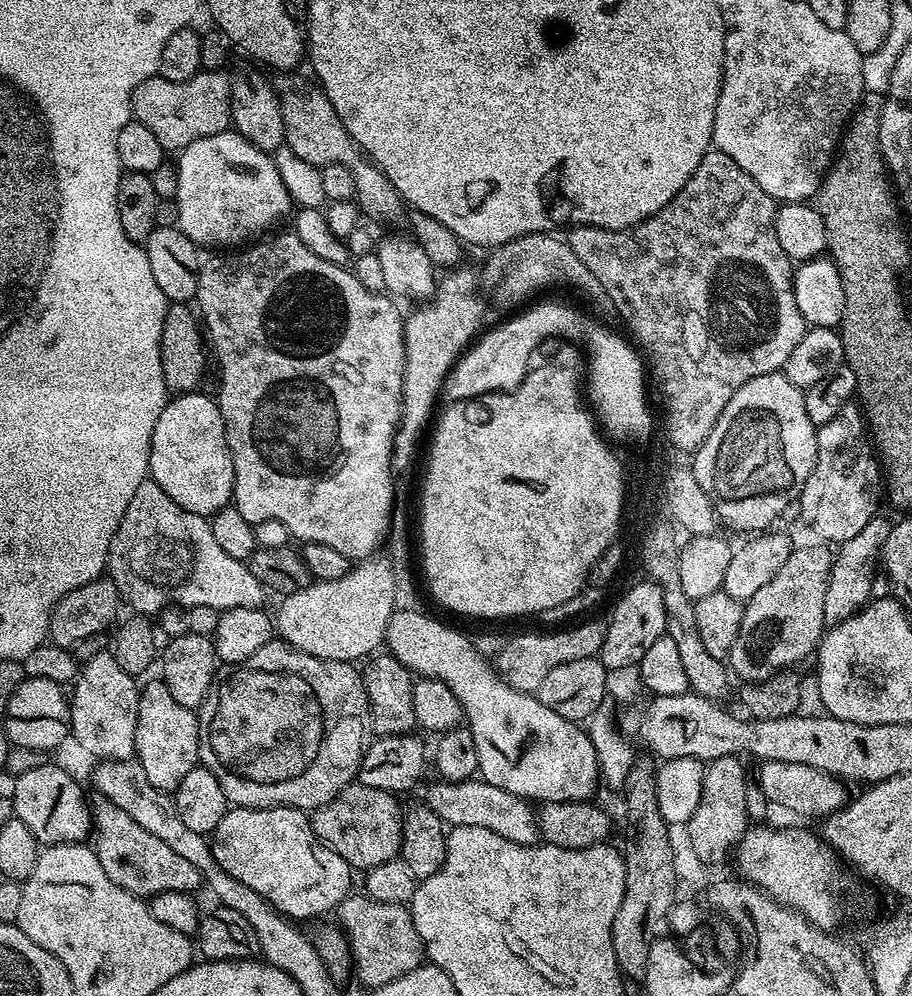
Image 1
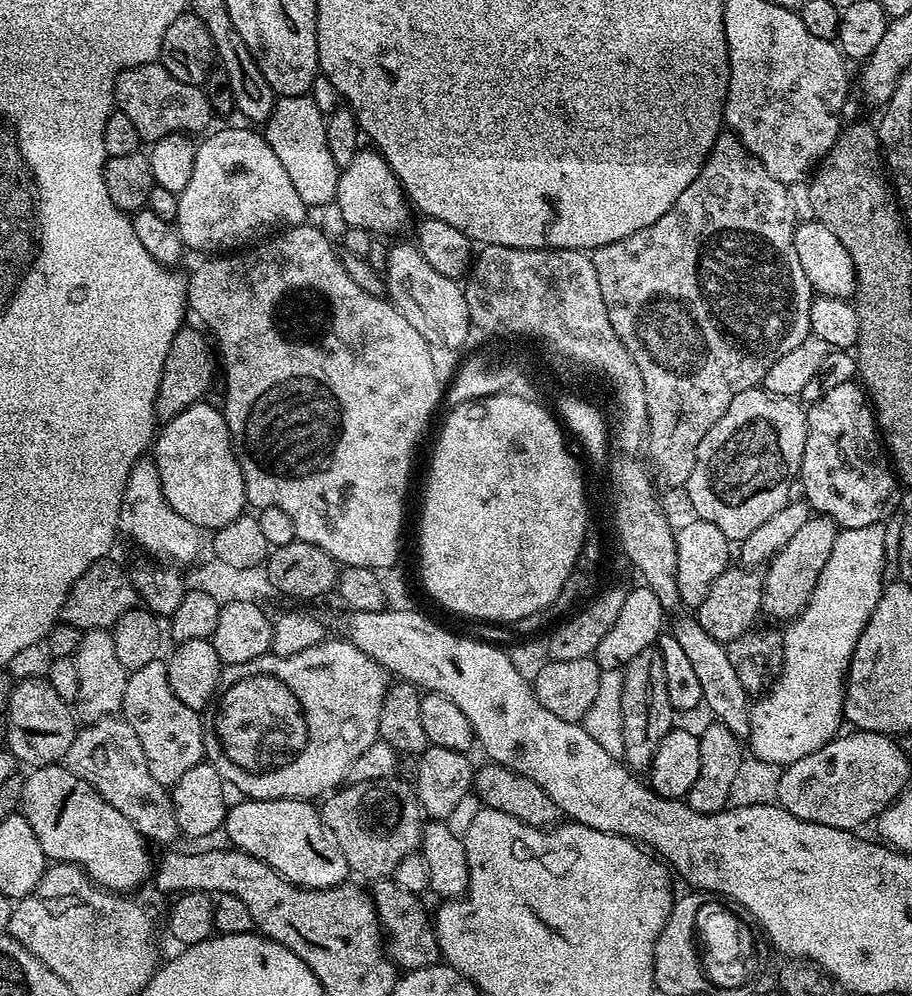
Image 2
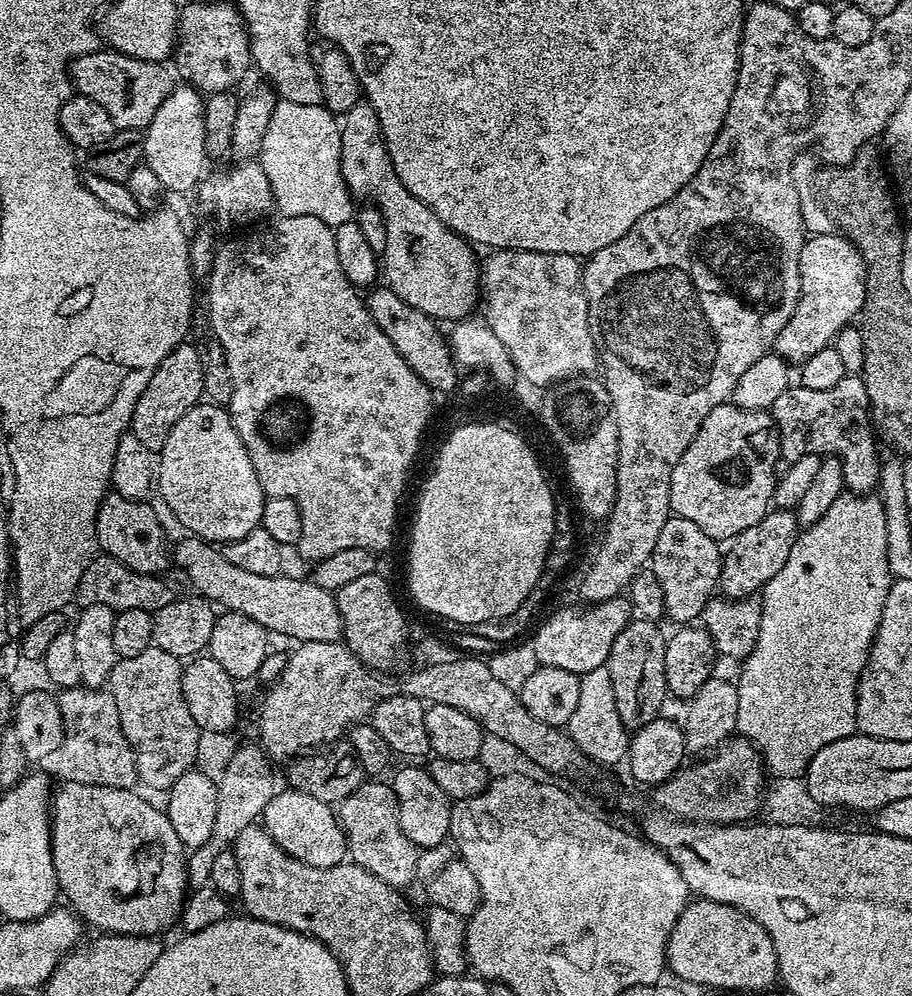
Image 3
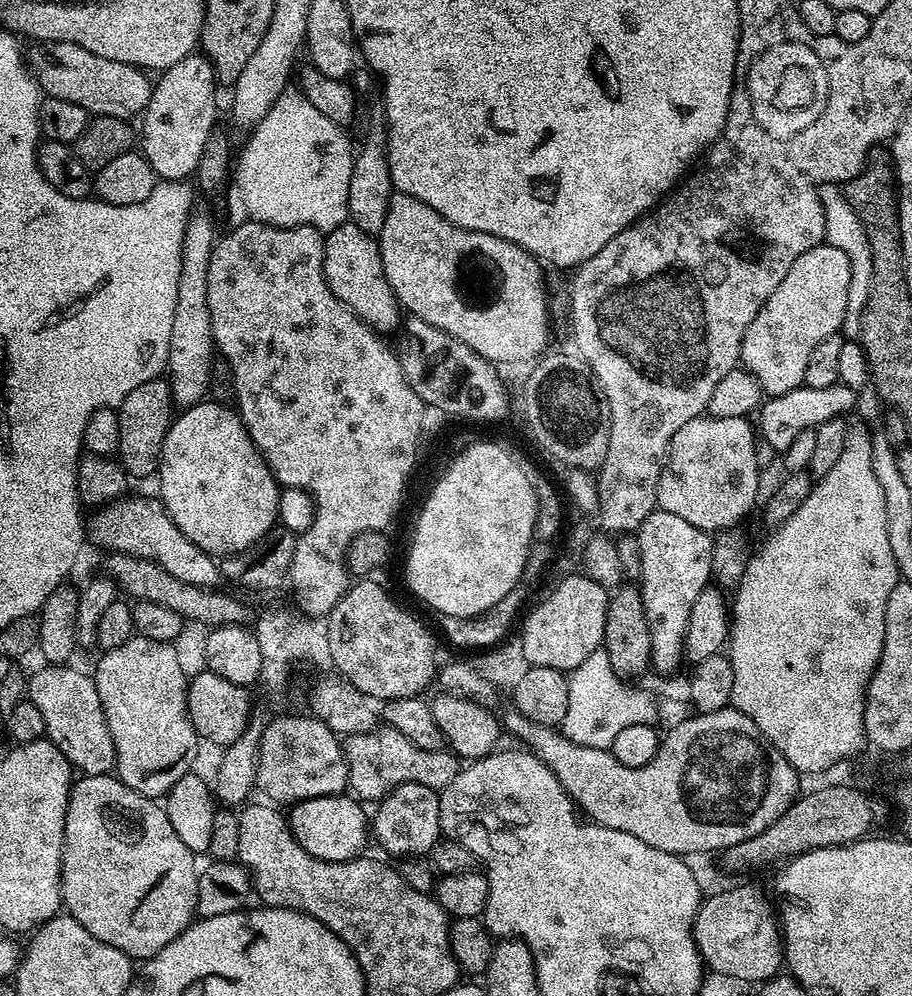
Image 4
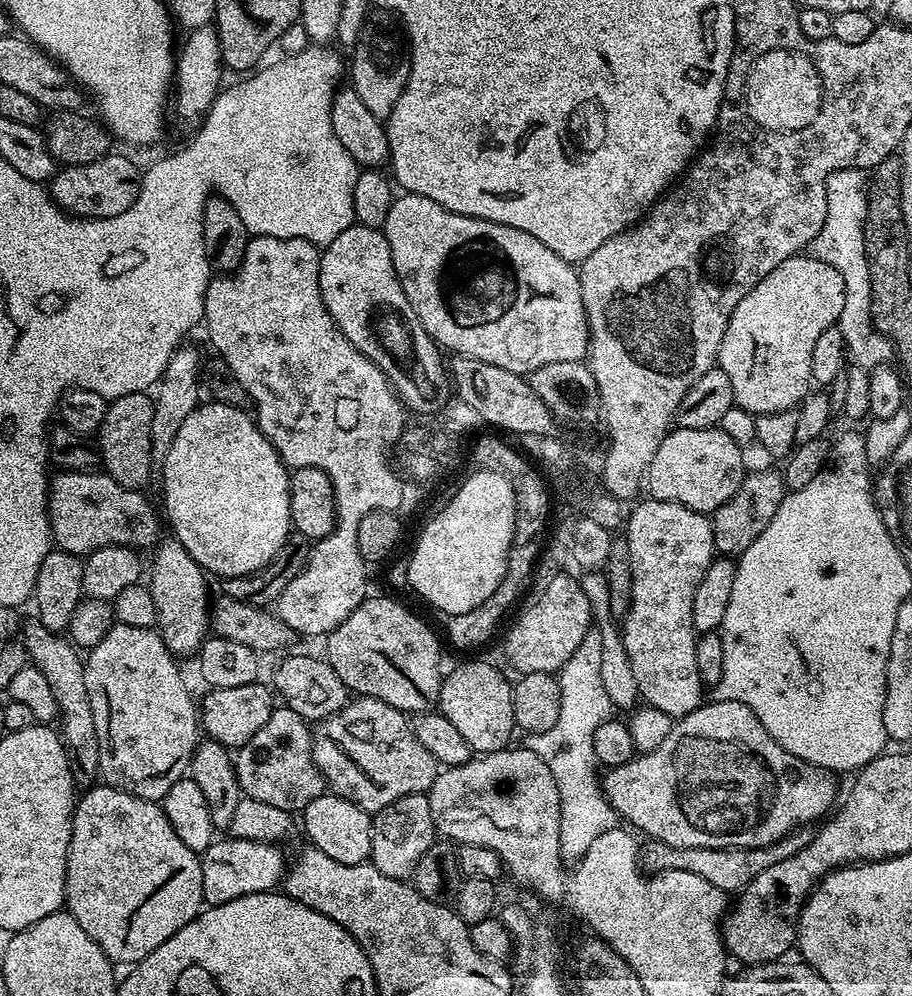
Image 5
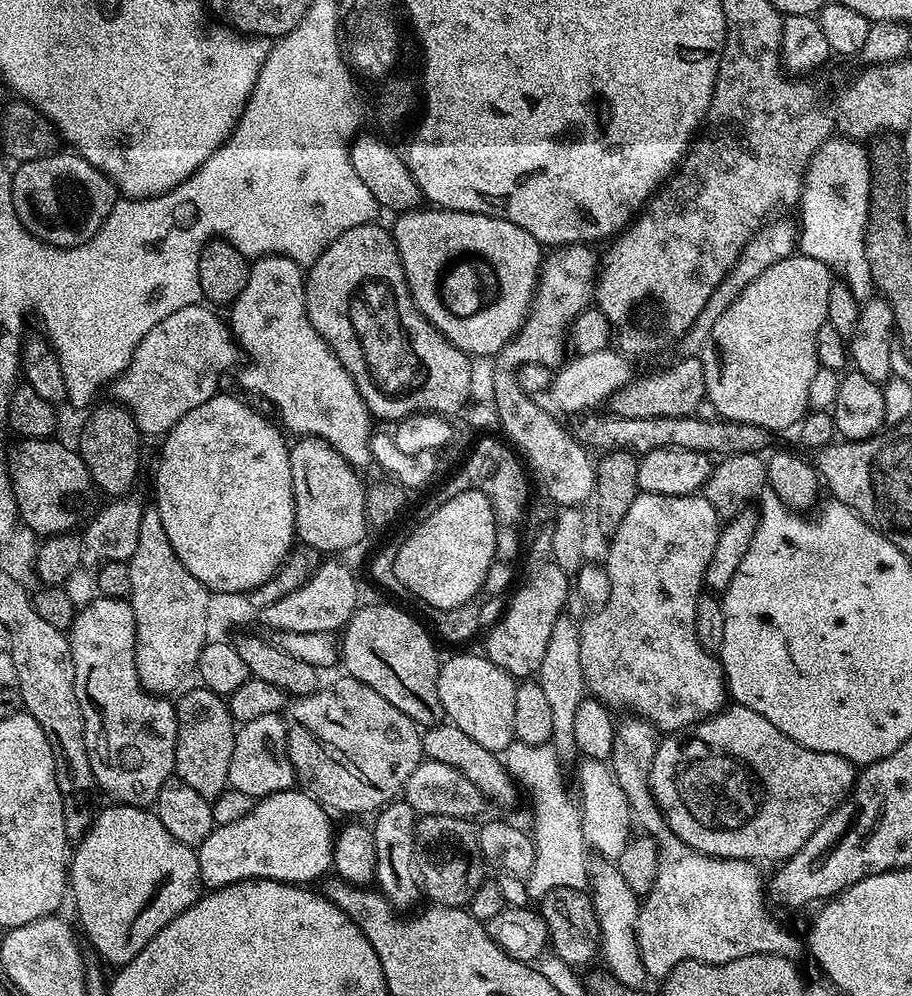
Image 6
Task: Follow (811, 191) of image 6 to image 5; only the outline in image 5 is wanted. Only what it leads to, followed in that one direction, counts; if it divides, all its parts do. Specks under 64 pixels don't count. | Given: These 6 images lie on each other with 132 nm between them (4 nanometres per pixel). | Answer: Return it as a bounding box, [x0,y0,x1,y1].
[811,168,894,369]

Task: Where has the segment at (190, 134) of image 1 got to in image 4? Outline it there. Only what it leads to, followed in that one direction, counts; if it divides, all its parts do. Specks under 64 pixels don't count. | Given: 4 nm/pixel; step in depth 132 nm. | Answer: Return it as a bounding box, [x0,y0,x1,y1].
[30,44,154,120]

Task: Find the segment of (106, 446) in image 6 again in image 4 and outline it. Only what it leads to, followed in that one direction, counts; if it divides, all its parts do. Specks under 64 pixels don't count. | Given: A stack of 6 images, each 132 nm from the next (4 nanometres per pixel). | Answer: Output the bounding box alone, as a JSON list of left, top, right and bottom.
[118,378,174,477]

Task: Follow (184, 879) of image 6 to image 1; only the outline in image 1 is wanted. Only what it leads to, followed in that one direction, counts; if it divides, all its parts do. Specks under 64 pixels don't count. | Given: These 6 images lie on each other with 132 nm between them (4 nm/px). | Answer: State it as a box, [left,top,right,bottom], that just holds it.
[10,762,93,845]

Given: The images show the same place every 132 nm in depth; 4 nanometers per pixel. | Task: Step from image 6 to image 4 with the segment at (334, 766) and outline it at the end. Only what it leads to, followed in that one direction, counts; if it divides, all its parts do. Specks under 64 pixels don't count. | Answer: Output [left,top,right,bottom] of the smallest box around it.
[342,726,462,802]

